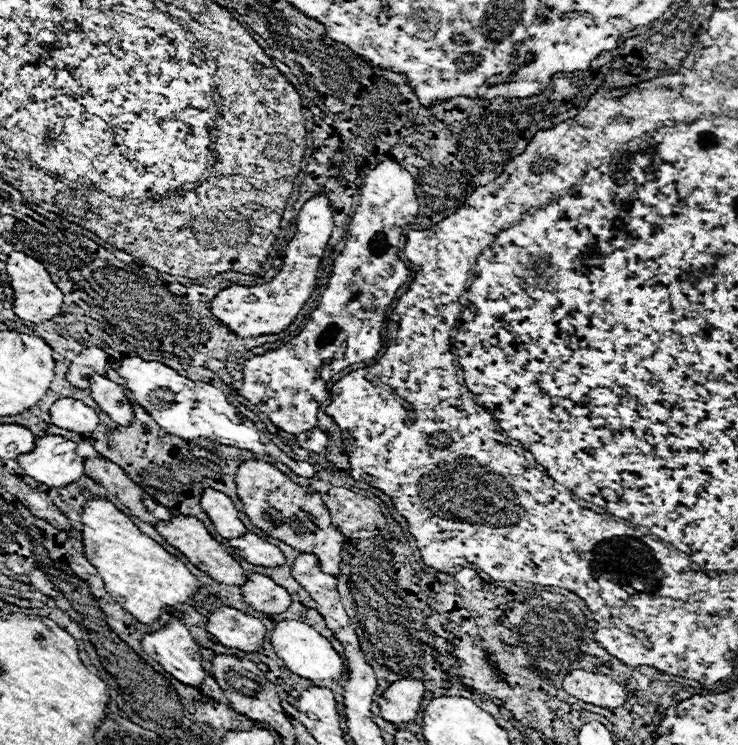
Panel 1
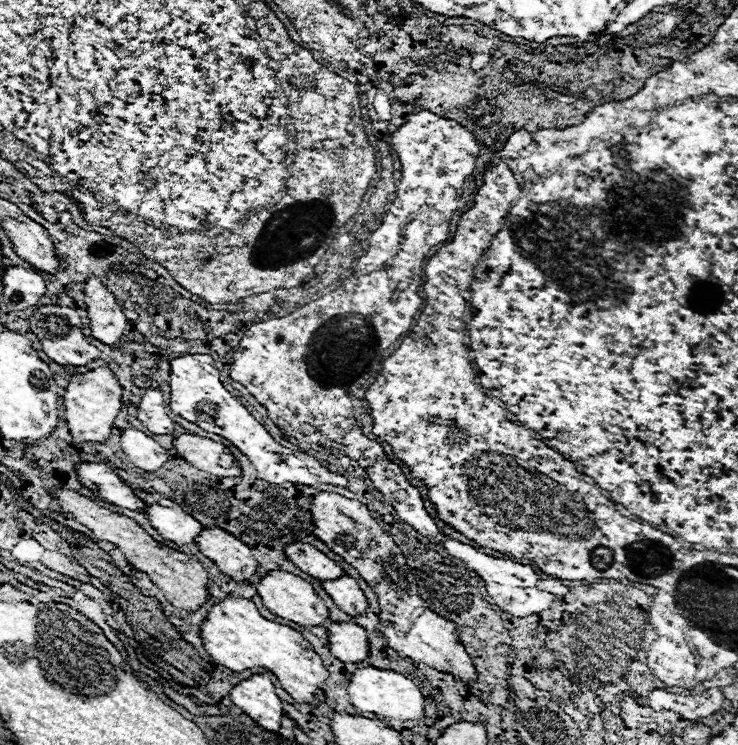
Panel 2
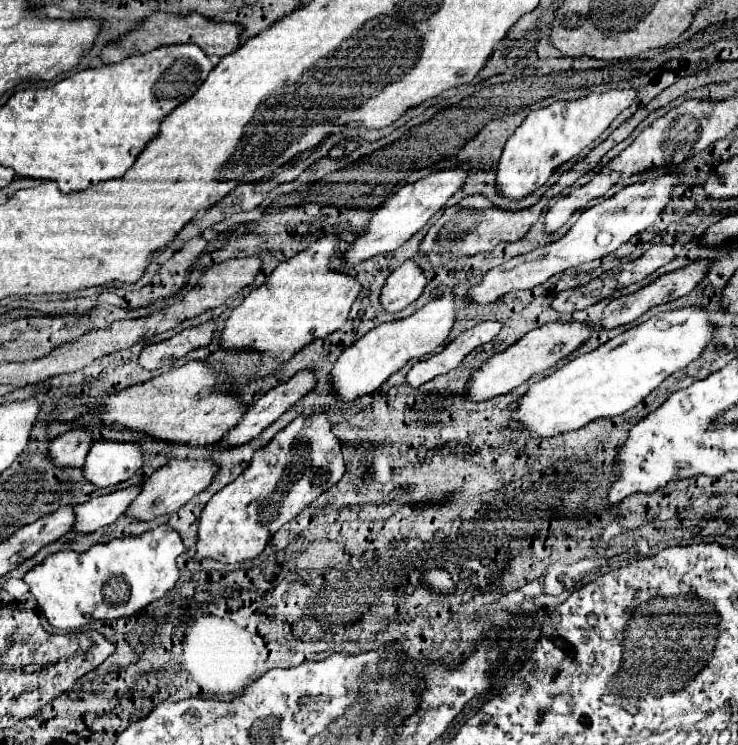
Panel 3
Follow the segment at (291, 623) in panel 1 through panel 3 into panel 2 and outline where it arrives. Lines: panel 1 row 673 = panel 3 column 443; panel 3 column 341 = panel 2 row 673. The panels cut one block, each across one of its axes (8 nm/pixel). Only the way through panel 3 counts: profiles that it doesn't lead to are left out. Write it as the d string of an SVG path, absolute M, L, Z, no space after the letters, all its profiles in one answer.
M366 666L358 670L348 686L348 700L360 712L374 712L378 716L396 718L396 720L420 720L424 718L424 696L420 688L408 680L406 676L392 670L378 670L374 666Z

